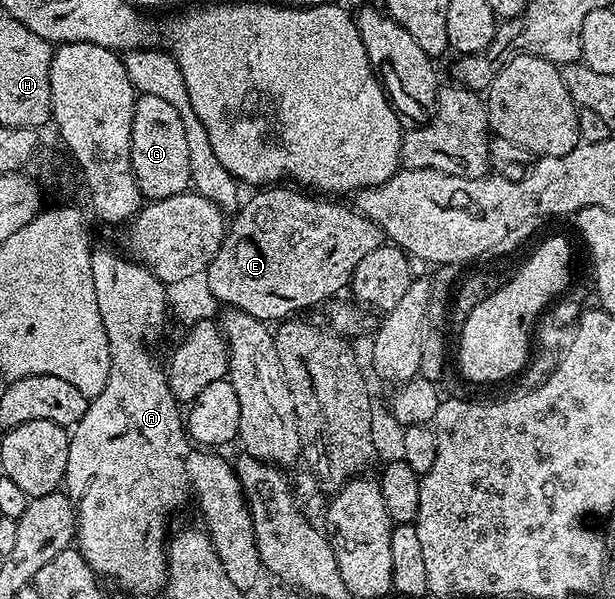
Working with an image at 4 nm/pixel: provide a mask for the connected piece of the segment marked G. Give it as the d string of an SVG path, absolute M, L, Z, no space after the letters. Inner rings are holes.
M140 94L134 104L134 124L130 136L130 160L136 183L140 189L141 199L155 200L169 198L175 194L183 194L192 186L192 173L190 172L190 148L186 144L186 127L182 124L182 116L178 116L176 109L162 96Z

